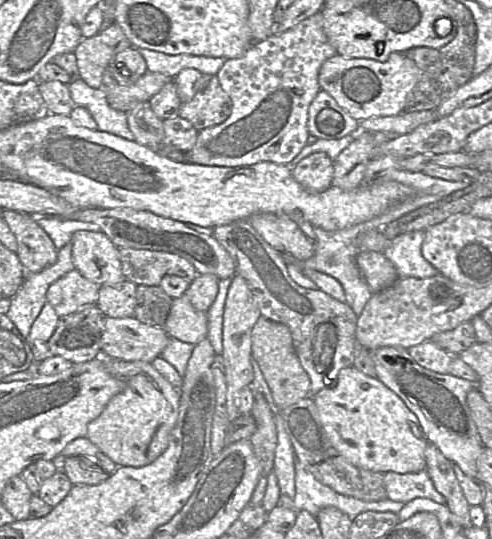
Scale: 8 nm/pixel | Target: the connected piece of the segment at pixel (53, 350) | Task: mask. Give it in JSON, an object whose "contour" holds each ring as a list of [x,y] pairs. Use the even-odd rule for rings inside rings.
{"contour":[[[96,304],[83,307],[73,314],[59,317],[51,338],[48,341],[31,345],[34,360],[40,362],[49,357],[61,356],[73,364],[79,364],[101,357],[101,338],[104,329],[104,319],[105,315]]]}

